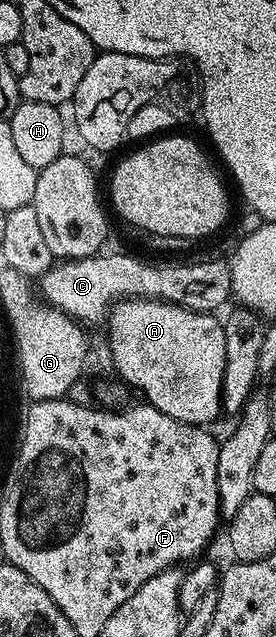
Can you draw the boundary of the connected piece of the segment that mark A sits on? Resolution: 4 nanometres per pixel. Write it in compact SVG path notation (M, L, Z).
M129 297L119 300L106 320L108 348L114 357L116 375L139 394L141 391L148 398L145 399L147 406L157 407L166 413L166 417L174 417L179 423L189 425L210 425L208 423L222 415L220 394L226 369L226 333L224 323L216 318L207 311L191 311L189 307L161 299Z

